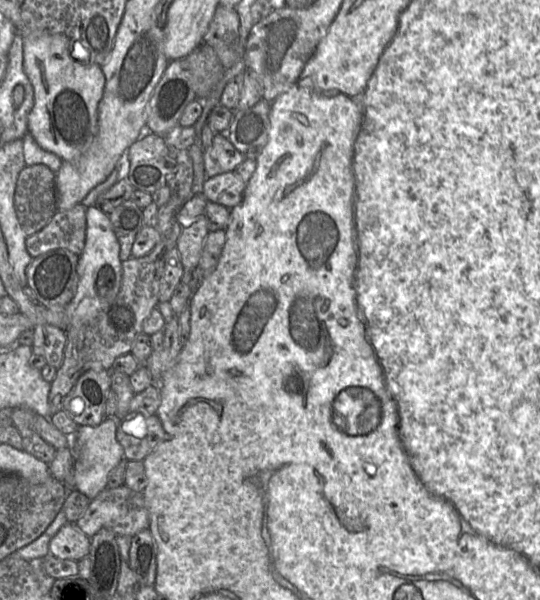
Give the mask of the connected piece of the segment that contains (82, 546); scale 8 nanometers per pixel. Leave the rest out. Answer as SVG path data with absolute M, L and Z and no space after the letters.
M67 522L50 540L49 552L57 558L78 562L89 556L90 538L74 523Z

